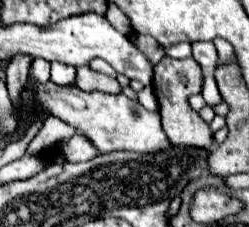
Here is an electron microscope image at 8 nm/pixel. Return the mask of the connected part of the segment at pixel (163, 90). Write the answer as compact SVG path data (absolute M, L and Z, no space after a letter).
M163 56L163 60L153 70L153 92L159 100L159 114L163 122L163 130L171 144L175 146L197 146L197 148L211 148L213 146L213 132L209 130L209 124L201 120L201 116L189 106L189 96L199 94L203 84L201 68L193 58L187 60L175 60L169 56Z

